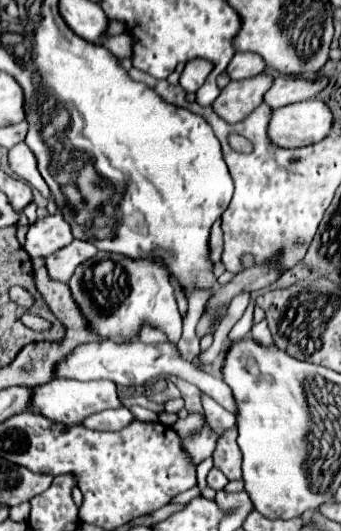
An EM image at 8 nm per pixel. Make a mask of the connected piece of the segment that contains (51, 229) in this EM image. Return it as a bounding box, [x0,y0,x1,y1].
[25,214,73,257]

